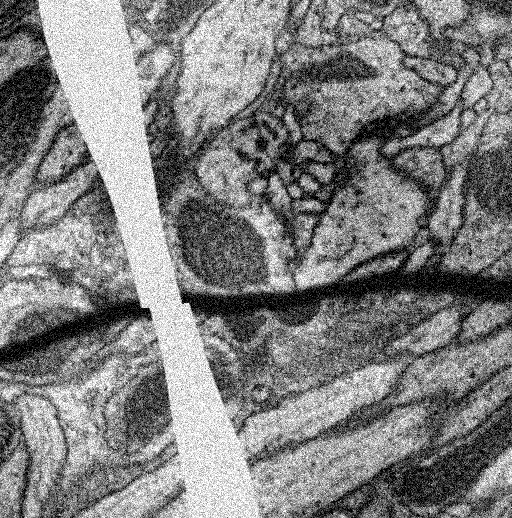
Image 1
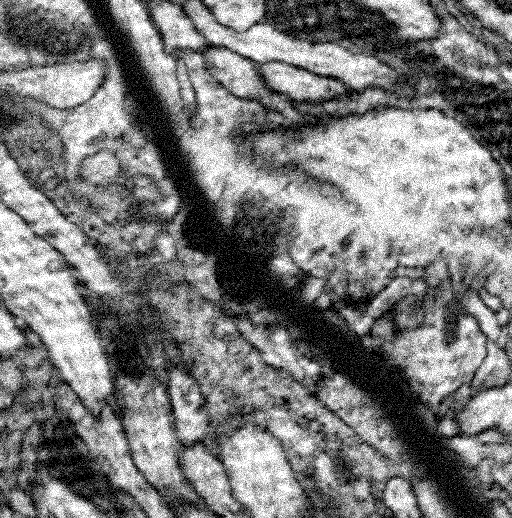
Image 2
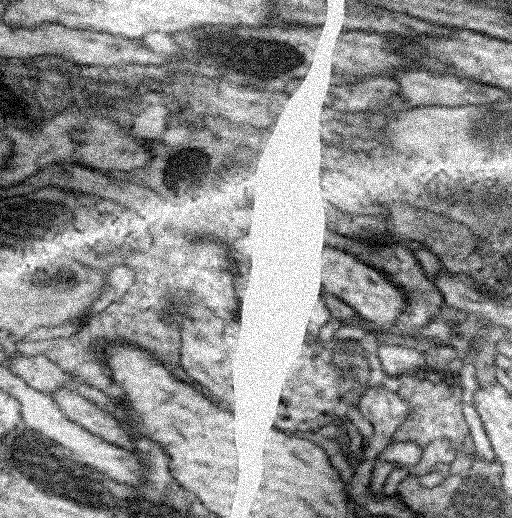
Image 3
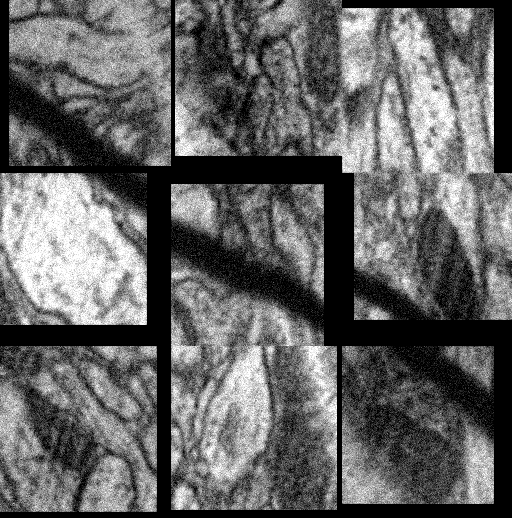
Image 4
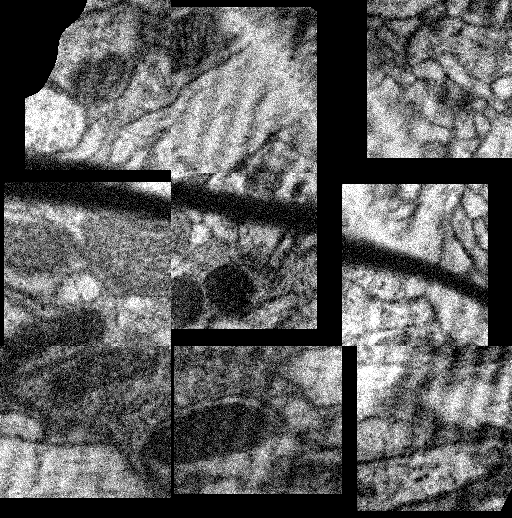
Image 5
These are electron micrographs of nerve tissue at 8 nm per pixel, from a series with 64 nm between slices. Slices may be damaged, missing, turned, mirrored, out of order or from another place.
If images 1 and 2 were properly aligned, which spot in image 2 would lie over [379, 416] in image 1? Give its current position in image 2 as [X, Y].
[124, 379]

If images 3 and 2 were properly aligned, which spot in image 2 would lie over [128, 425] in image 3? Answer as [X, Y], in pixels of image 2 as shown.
[310, 100]

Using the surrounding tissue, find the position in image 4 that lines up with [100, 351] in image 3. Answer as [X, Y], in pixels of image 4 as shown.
[188, 356]

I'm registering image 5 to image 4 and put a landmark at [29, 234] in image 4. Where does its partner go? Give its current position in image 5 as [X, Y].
[256, 67]

